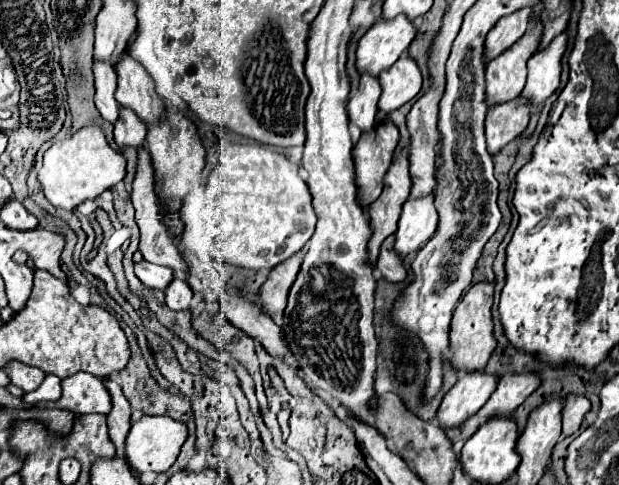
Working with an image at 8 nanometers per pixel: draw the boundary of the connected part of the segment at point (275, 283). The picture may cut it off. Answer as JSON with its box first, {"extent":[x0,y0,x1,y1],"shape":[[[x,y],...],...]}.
{"extent":[255,253,303,315],"shape":[[[297,253],[295,257],[291,257],[289,261],[281,263],[279,267],[275,267],[269,273],[269,279],[265,281],[265,285],[261,287],[259,295],[255,297],[257,303],[263,305],[263,311],[269,315],[281,315],[285,305],[287,305],[287,293],[291,289],[291,283],[295,281],[299,267],[301,267],[301,259],[303,253]]]}

